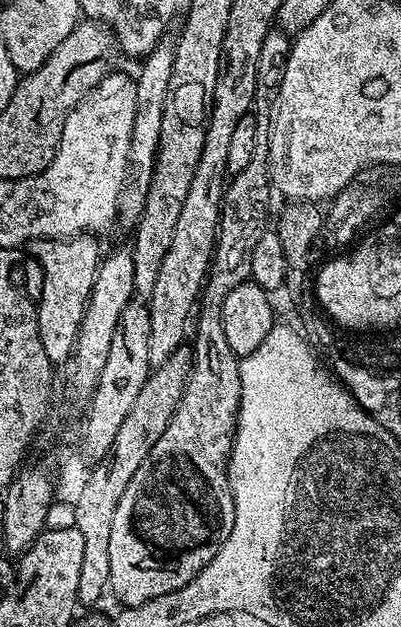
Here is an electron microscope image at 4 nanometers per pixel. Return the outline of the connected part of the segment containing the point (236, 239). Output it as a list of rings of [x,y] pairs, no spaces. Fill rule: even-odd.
[[[271,29],[264,37],[257,62],[256,93],[253,97],[253,114],[256,125],[256,149],[252,161],[240,169],[227,182],[222,195],[222,205],[218,216],[218,233],[214,245],[213,258],[200,294],[200,306],[196,311],[196,322],[192,327],[192,366],[190,380],[186,382],[186,392],[178,402],[176,413],[168,421],[168,429],[160,433],[160,441],[152,445],[144,465],[136,469],[136,477],[128,481],[124,497],[116,505],[112,533],[109,535],[109,568],[111,570],[109,590],[114,591],[123,608],[139,607],[156,597],[176,593],[188,585],[216,557],[224,545],[228,533],[232,533],[234,520],[234,498],[230,488],[230,478],[226,472],[230,451],[234,447],[234,429],[238,426],[238,406],[240,405],[239,356],[232,353],[232,345],[224,337],[222,310],[224,297],[236,289],[236,285],[247,282],[252,273],[252,248],[256,246],[259,234],[267,230],[266,202],[272,195],[270,169],[266,166],[270,122],[274,106],[278,102],[279,85],[283,81],[287,57],[290,55],[291,38],[280,29]]]

